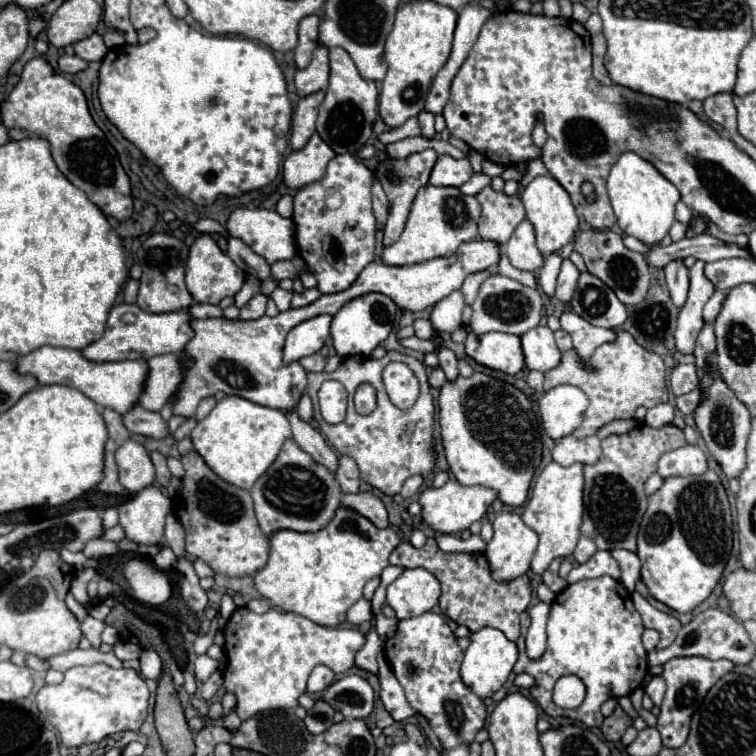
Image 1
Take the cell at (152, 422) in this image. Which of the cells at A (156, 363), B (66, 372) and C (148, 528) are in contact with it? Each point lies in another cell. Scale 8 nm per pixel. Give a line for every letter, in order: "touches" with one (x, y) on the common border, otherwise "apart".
A: touches (147, 409)
B: touches (130, 408)
C: apart

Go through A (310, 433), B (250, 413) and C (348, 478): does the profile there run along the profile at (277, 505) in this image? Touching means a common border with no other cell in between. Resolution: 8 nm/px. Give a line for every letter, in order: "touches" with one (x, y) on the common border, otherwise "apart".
A: touches (310, 456)
B: touches (271, 463)
C: touches (337, 482)

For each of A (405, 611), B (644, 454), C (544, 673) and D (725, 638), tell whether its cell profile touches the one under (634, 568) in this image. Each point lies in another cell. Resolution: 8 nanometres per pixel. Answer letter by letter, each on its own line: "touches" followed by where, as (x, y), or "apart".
A: apart
B: touches (624, 549)
C: touches (624, 586)
D: apart

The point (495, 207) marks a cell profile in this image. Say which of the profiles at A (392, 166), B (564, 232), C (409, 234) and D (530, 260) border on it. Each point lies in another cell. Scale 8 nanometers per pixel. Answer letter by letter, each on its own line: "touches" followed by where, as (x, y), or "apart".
A: apart
B: touches (523, 206)
C: touches (479, 217)
D: touches (513, 231)

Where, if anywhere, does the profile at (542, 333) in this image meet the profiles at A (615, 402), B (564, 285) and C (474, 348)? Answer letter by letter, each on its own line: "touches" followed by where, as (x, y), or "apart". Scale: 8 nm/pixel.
A: touches (556, 366)
B: apart
C: touches (522, 352)

